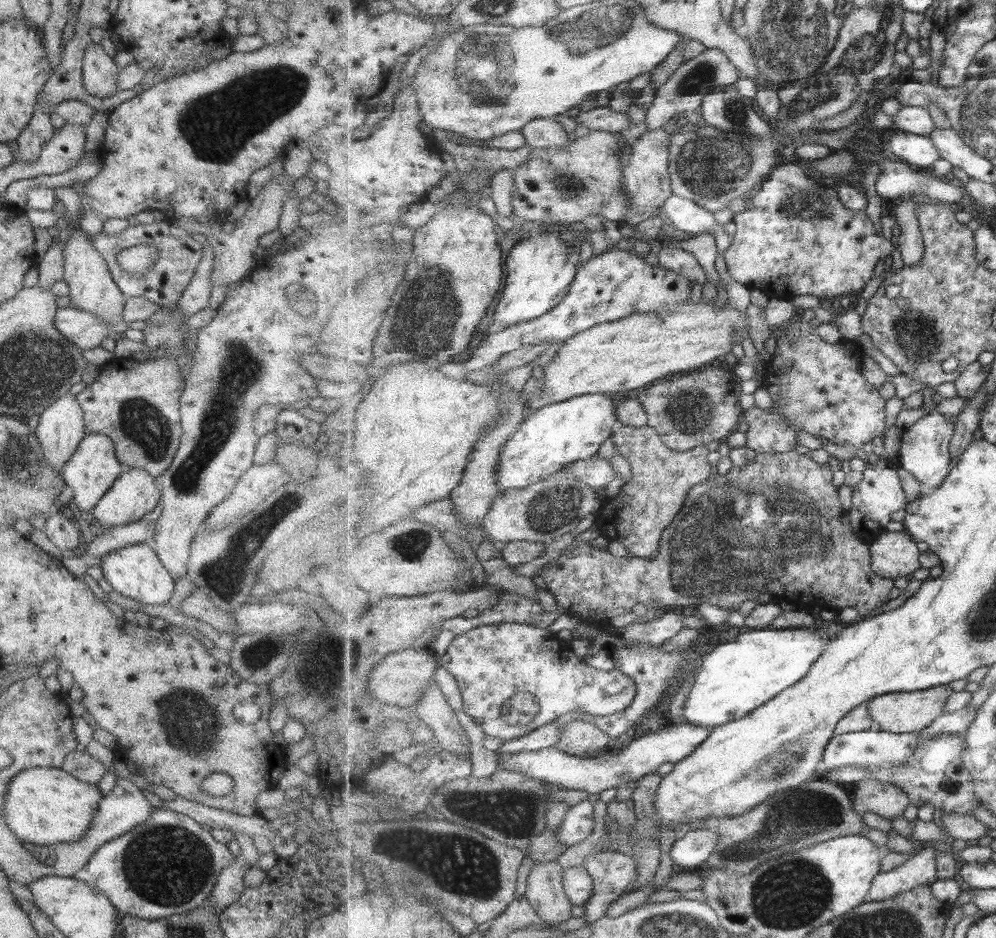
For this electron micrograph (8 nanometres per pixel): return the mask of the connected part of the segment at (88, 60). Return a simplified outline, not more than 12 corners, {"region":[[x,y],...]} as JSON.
{"region":[[101,44],[83,56],[83,83],[94,98],[118,91],[119,66]]}

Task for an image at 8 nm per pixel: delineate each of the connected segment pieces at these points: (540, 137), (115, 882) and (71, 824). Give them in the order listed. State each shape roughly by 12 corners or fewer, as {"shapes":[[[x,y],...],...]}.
{"shapes":[[[556,118],[523,129],[535,148],[567,148],[574,139]],[[156,809],[73,877],[122,915],[204,906],[234,863],[184,814]],[[61,767],[10,780],[1,816],[20,842],[76,842],[103,798]]]}

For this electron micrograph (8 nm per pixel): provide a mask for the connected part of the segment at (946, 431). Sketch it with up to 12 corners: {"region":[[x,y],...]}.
{"region":[[928,413],[903,432],[899,461],[928,491],[953,471],[957,423]]}

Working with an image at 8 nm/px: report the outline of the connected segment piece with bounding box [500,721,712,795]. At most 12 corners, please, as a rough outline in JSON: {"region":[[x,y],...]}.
{"region":[[674,723],[594,758],[558,747],[500,758],[556,789],[600,795],[692,756],[712,728]]}

